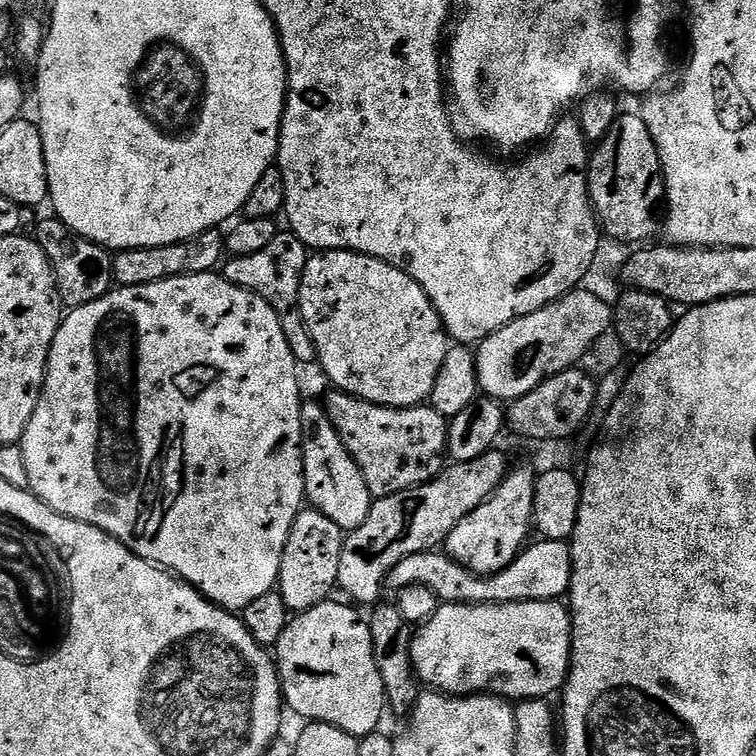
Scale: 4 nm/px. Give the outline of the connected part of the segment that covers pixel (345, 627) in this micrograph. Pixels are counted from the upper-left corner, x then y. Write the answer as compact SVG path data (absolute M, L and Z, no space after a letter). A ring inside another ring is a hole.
M329 598L310 610L295 613L286 630L282 630L282 638L274 645L274 663L280 675L282 700L287 707L289 704L298 715L305 716L305 721L338 726L338 730L346 730L346 734L359 738L369 736L381 727L384 712L386 716L386 697L382 674L374 662L367 619L363 615L360 617L359 607L343 603Z

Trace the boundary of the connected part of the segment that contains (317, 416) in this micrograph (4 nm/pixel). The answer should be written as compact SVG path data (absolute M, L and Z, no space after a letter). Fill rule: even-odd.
M301 403L300 421L304 431L304 494L307 503L316 511L326 514L330 522L344 529L345 533L353 532L366 518L372 509L374 499L372 491L366 486L366 478L362 478L362 470L354 462L354 458L344 449L342 438L334 430L334 426L324 411L323 403Z

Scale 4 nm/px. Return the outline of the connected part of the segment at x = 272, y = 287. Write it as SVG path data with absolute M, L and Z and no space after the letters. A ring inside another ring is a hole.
M280 230L277 231L274 242L270 242L270 246L265 246L263 250L258 250L258 254L232 256L223 265L222 275L234 286L250 294L258 294L258 298L262 298L262 302L269 304L275 312L295 313L300 302L300 279L308 265L309 255L310 249L307 244L290 230Z

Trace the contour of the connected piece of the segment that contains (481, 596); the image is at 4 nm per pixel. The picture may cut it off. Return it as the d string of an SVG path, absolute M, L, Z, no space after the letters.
M541 539L539 543L529 543L506 570L493 576L476 576L440 550L410 554L388 571L386 584L393 593L406 586L426 586L446 604L509 604L567 597L572 586L571 547L562 540Z

